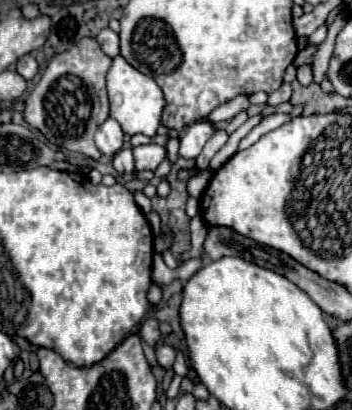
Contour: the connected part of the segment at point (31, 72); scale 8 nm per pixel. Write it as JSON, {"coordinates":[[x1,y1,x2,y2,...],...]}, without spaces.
{"coordinates":[[25,55,25,57,21,57,19,61,17,61,17,73,25,79,25,81,29,81,29,79,33,79,35,77,35,73,37,73,37,61,31,57,31,55]]}

